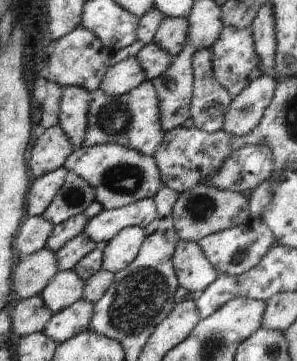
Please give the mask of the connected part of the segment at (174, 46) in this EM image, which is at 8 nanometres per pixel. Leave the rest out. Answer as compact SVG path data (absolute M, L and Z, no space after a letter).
M165 17L152 42L158 48L166 50L166 54L176 56L182 52L183 44L188 38L188 28L190 28L190 24L188 24L187 18Z

